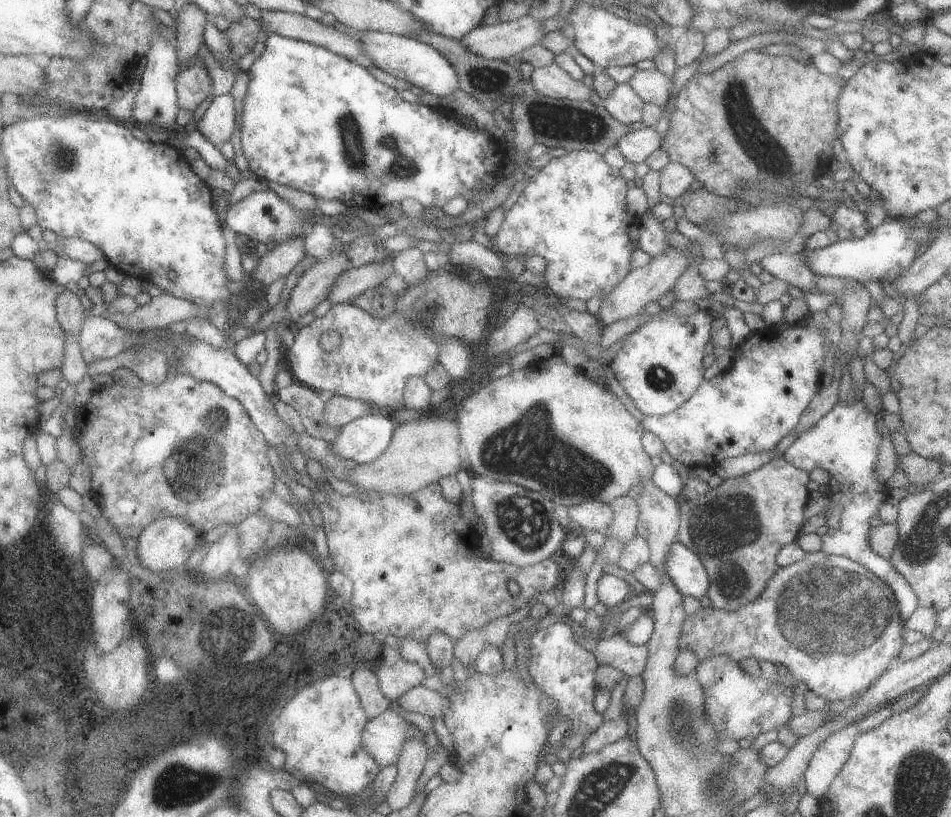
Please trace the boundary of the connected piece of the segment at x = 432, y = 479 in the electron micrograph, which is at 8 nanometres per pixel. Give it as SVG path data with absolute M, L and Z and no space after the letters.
M424 416L412 422L398 424L390 446L374 462L356 466L347 480L356 487L357 493L413 494L430 484L436 484L444 476L454 476L467 469L468 465L461 449L460 430L456 420L441 416Z

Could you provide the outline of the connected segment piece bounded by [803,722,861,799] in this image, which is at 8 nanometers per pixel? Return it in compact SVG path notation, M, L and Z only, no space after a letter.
M852 722L819 742L803 774L808 794L821 798L835 774L839 774L860 733L857 722Z

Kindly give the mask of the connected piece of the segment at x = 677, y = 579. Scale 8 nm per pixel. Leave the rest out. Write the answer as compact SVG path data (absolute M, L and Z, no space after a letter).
M677 541L664 558L664 570L682 597L700 599L710 588L710 578L698 556Z

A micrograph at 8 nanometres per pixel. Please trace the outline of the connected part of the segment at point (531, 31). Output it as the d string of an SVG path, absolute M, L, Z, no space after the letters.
M525 15L514 21L487 26L483 22L470 30L459 42L472 54L484 58L507 60L530 46L538 45L538 40L548 32L541 29L545 20L536 20Z

